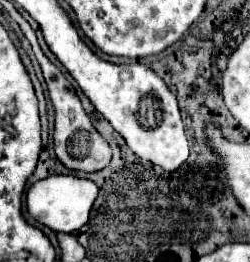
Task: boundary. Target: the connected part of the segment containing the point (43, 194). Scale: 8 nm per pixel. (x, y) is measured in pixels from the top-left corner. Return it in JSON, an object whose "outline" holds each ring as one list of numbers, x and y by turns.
{"outline":[[49,175,33,183,27,191,27,211,43,225,53,231,73,233,89,221,89,211,97,199,97,185,91,179,77,175]]}

